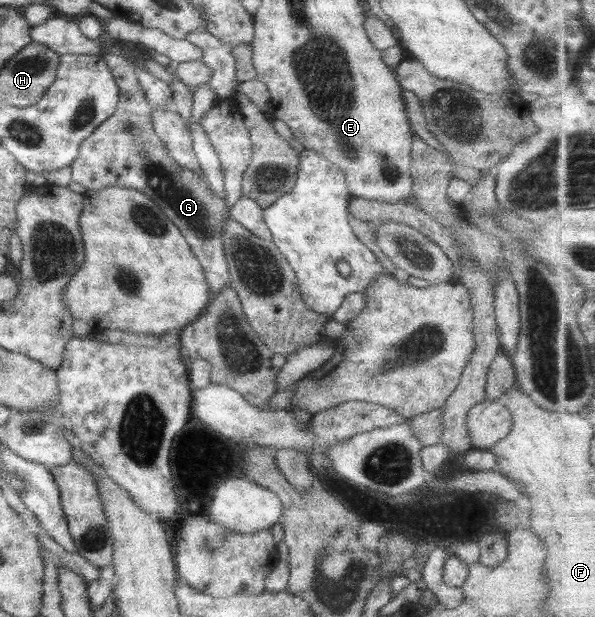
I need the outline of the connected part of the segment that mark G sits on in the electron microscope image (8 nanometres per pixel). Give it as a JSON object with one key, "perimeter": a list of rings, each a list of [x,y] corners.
{"perimeter":[[[105,53],[103,60],[105,60],[119,87],[117,108],[107,120],[103,121],[85,140],[81,141],[78,155],[70,166],[72,168],[72,182],[79,182],[86,189],[99,190],[108,186],[121,186],[123,188],[134,188],[147,194],[163,210],[167,218],[179,228],[179,232],[183,234],[187,245],[191,246],[197,261],[205,270],[210,293],[217,294],[219,290],[223,290],[223,286],[230,285],[227,260],[225,260],[225,252],[223,252],[224,220],[226,220],[228,214],[230,215],[230,207],[226,205],[225,200],[213,192],[207,181],[202,181],[195,173],[192,173],[192,170],[179,166],[170,157],[163,141],[154,131],[152,125],[154,108],[147,100],[144,90],[137,80],[136,67],[133,62],[113,53]]]}

